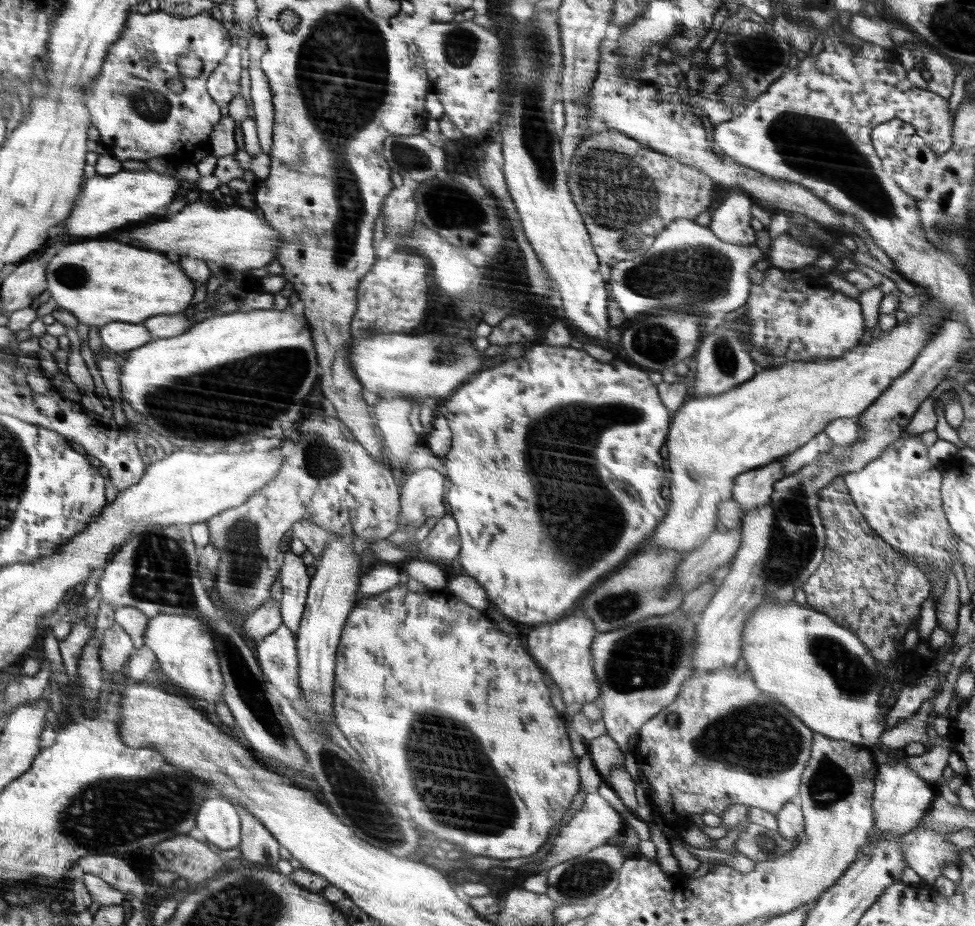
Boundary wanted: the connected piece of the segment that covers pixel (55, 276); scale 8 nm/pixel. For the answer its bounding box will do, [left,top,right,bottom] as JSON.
[45,240,196,329]

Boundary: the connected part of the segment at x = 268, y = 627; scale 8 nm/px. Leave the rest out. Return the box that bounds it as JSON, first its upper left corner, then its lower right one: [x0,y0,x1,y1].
[242,597,282,643]

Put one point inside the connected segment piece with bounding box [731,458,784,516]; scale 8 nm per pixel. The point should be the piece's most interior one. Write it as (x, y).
(754, 488)

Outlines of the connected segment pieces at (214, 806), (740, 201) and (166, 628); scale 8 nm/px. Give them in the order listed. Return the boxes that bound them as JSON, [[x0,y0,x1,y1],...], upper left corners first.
[[195,798,240,850],[710,189,756,245],[143,614,224,708]]

